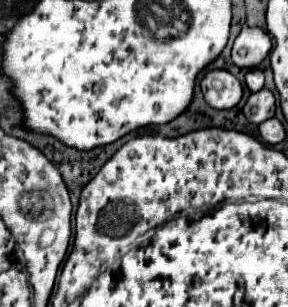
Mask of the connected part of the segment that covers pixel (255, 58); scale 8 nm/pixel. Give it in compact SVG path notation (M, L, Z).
M242 27L240 35L236 37L234 47L232 47L232 61L238 67L252 69L252 67L260 65L260 61L268 55L270 49L272 49L270 35L264 29Z

